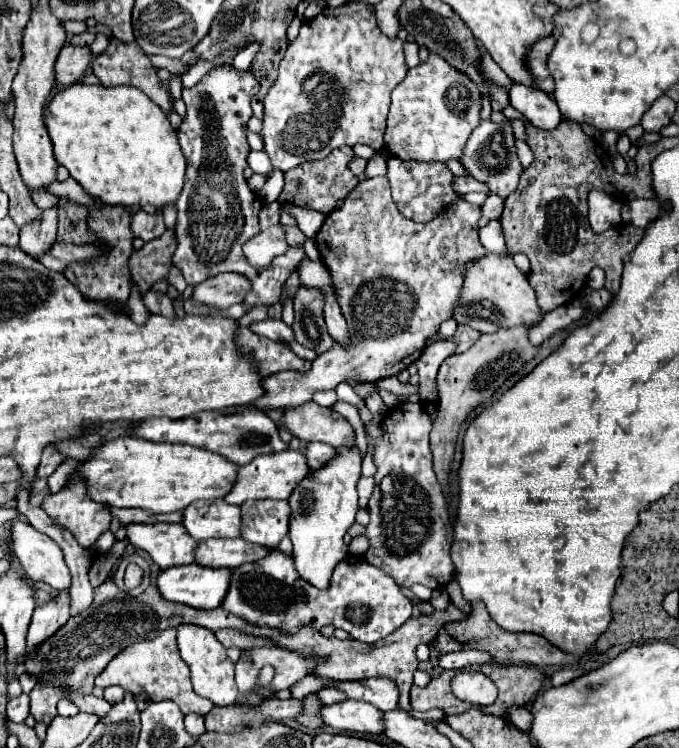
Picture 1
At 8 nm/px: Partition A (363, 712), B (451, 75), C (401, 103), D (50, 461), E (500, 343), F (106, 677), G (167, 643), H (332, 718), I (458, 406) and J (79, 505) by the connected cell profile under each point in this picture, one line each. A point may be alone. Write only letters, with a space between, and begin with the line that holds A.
A H
B C
D
E I
F G
J

